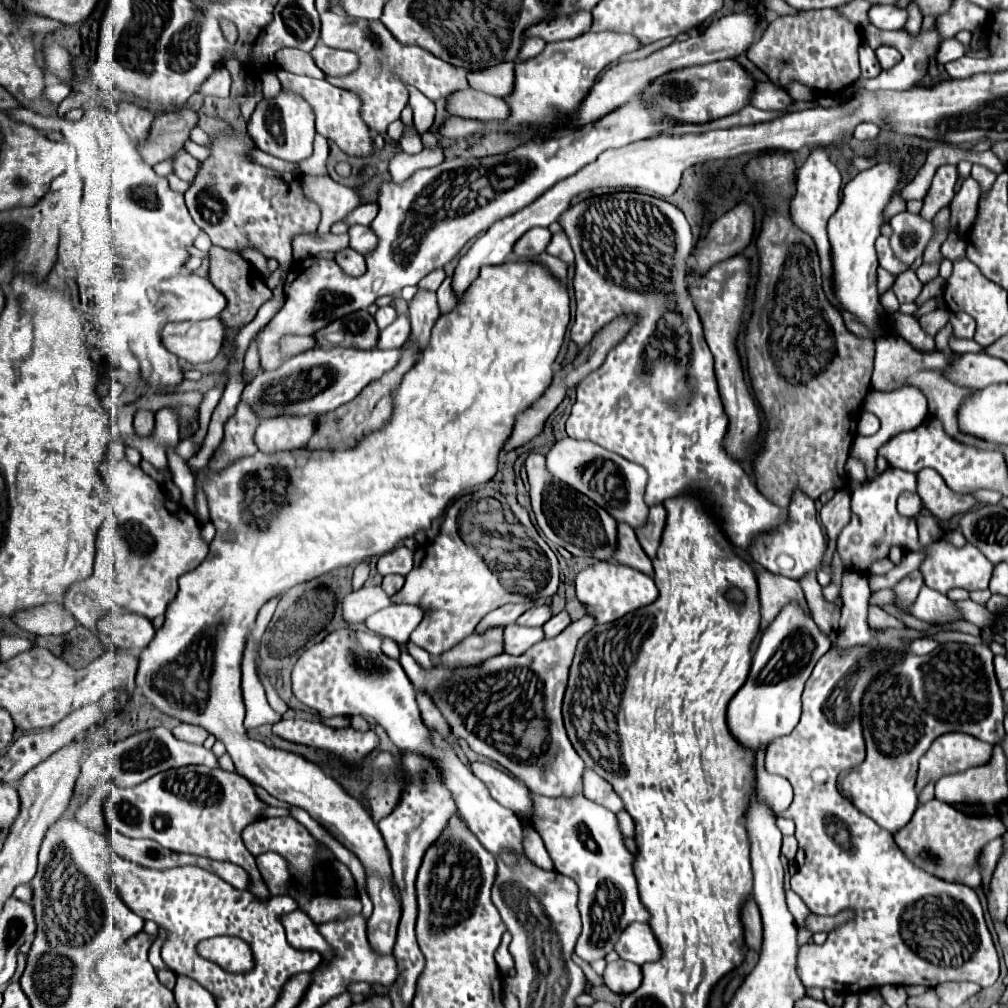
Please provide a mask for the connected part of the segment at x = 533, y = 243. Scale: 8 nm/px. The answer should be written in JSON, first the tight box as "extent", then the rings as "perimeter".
{"extent":[512,228,550,258],"perimeter":[[[534,228],[534,230],[528,230],[514,246],[512,254],[516,258],[528,258],[528,256],[538,256],[546,250],[548,242],[550,242],[550,230],[548,228]]]}

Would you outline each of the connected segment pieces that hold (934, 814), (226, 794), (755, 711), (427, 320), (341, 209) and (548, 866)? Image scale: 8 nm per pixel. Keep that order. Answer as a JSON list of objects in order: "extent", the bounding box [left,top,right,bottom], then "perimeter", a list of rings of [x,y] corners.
[{"extent":[894,798,1006,888],"perimeter":[[[934,798],[926,804],[920,804],[912,820],[904,828],[894,832],[894,842],[910,858],[912,864],[930,870],[930,874],[938,874],[938,878],[944,878],[946,882],[960,882],[970,888],[980,888],[980,850],[986,842],[1002,836],[1004,832],[1006,828],[998,816],[968,816]]]},{"extent":[104,766,270,900],"perimeter":[[[186,766],[156,774],[132,788],[114,788],[104,802],[104,816],[108,826],[124,836],[150,838],[174,852],[238,864],[248,872],[248,892],[258,900],[266,900],[270,892],[256,870],[254,856],[244,848],[240,838],[240,830],[258,820],[262,808],[266,808],[266,804],[256,798],[246,778],[222,768],[208,770],[206,766]]]},{"extent":[726,604,830,756],"perimeter":[[[798,604],[784,606],[784,610],[778,614],[778,618],[764,632],[760,646],[754,652],[748,680],[744,682],[744,686],[734,694],[734,698],[728,704],[726,718],[728,718],[728,728],[730,728],[730,734],[734,736],[734,740],[740,742],[744,748],[752,750],[756,756],[758,750],[766,748],[772,740],[790,734],[800,720],[800,710],[802,710],[800,696],[802,696],[804,684],[810,678],[812,668],[820,660],[820,656],[824,656],[828,650],[830,650],[830,638],[818,630],[814,620],[808,618]]]},{"extent":[408,288,440,348],"perimeter":[[[418,288],[414,298],[408,302],[408,312],[410,312],[410,320],[414,320],[414,334],[420,342],[420,348],[424,348],[428,344],[430,330],[436,324],[436,318],[440,318],[436,306],[436,294]]]},{"extent":[302,176,360,232],"perimeter":[[[302,176],[302,188],[304,196],[320,206],[322,222],[318,232],[328,232],[334,222],[342,220],[348,212],[360,206],[360,196],[354,190],[334,182],[330,176]]]},{"extent":[522,824,554,870],"perimeter":[[[522,824],[522,848],[524,848],[524,856],[526,856],[534,866],[544,868],[544,870],[552,870],[552,868],[554,868],[552,858],[550,858],[550,854],[546,852],[540,834],[534,832],[534,828],[528,826],[528,824]]]}]

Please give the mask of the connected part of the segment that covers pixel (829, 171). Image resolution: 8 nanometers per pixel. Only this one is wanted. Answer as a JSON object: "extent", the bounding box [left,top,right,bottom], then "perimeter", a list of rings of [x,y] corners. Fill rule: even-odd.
{"extent":[790,148,842,304],"perimeter":[[[812,148],[808,160],[798,170],[796,184],[798,184],[798,192],[796,192],[796,198],[792,200],[790,216],[806,234],[810,234],[814,238],[818,254],[820,254],[820,266],[824,270],[824,292],[828,294],[828,300],[832,304],[836,304],[834,294],[832,294],[832,284],[830,284],[832,270],[830,270],[830,242],[828,242],[828,234],[826,234],[826,224],[828,224],[828,218],[836,212],[836,208],[840,204],[842,178],[840,178],[838,168],[828,160],[828,152],[822,148]]]}

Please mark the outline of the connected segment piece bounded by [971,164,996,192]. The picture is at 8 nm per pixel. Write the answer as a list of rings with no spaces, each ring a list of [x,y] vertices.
[[[974,164],[971,170],[971,176],[974,176],[980,186],[982,186],[982,192],[988,190],[988,186],[992,186],[992,182],[996,180],[996,174],[992,170],[988,170],[986,166],[980,166],[980,164]]]

